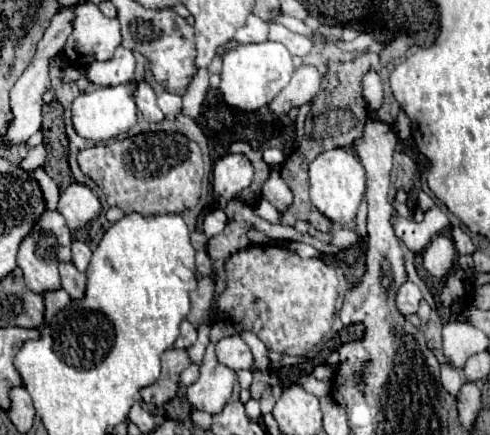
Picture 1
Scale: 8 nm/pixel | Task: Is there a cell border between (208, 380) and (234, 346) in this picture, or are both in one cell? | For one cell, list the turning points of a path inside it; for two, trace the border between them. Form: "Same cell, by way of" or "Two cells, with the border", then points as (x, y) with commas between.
Two cells, with the border (214, 344), (214, 350), (217, 356), (217, 361), (230, 368)

